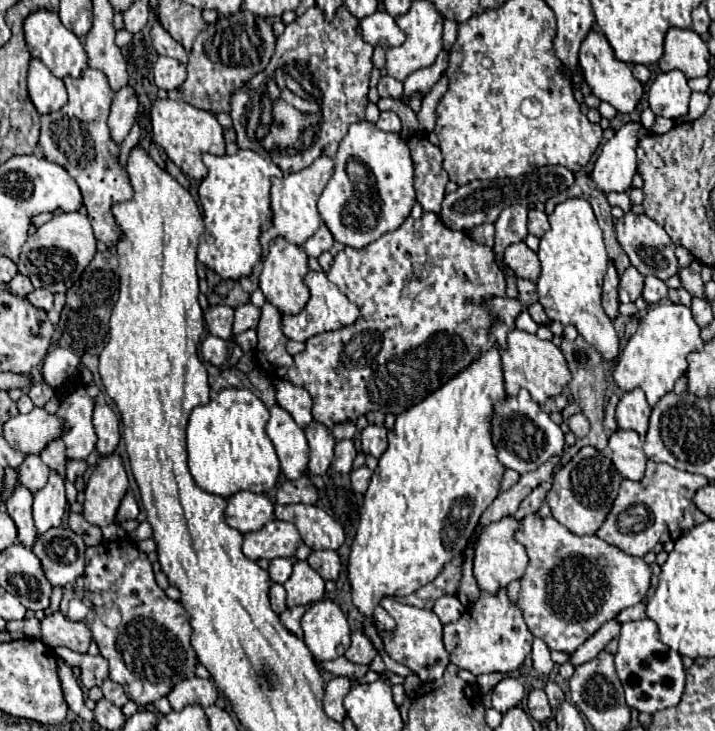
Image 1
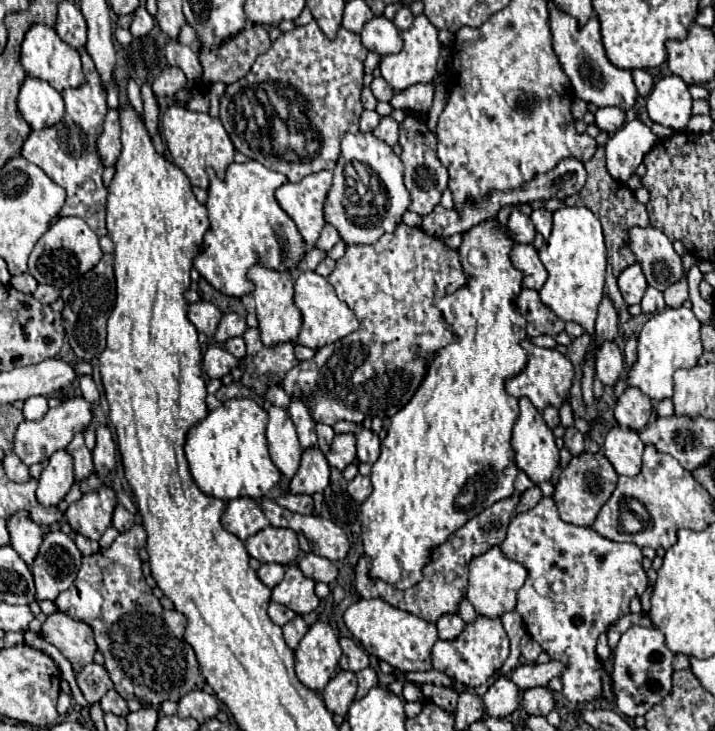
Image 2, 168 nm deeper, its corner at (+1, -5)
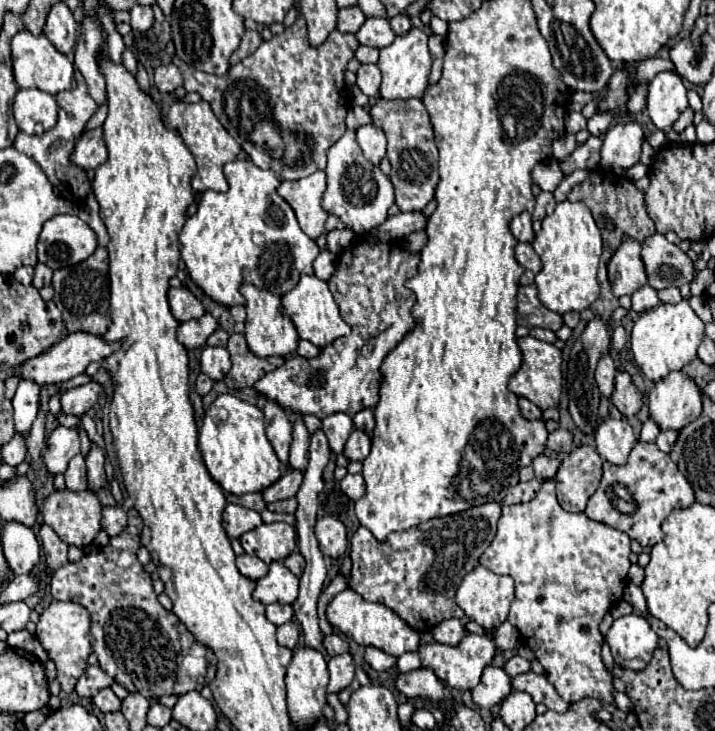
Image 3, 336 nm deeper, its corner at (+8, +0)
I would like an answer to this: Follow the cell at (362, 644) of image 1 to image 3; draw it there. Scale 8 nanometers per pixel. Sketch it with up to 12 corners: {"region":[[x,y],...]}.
{"region":[[338,634],[324,638],[324,648],[330,656],[350,652],[350,646]]}

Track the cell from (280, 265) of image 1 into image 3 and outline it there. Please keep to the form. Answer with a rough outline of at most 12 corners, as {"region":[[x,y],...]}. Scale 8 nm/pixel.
{"region":[[242,284],[246,342],[256,356],[288,356],[296,326],[280,296]]}

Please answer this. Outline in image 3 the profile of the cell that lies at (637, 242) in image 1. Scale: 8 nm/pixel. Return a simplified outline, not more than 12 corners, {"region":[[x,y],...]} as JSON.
{"region":[[664,234],[642,242],[642,262],[654,290],[684,286],[692,260]]}

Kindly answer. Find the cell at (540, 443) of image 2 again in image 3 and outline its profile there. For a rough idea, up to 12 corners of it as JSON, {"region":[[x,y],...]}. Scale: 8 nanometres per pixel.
{"region":[[518,398],[518,406],[524,418],[542,417],[542,411],[526,398]]}

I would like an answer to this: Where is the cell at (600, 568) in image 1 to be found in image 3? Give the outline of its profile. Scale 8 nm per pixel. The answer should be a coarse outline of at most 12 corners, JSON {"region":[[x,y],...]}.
{"region":[[546,480],[502,506],[480,558],[570,704],[612,704],[598,624],[630,538]]}

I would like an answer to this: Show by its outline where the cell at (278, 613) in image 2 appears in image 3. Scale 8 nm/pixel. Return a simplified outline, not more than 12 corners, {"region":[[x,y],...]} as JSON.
{"region":[[268,604],[266,618],[276,626],[292,620],[290,604]]}

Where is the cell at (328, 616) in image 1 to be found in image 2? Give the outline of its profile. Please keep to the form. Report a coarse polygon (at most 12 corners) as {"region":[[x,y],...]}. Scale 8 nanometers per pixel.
{"region":[[317,621],[295,651],[297,679],[323,693],[337,669],[335,631]]}

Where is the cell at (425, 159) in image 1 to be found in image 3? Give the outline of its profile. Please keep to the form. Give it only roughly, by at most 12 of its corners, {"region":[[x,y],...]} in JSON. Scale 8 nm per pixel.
{"region":[[422,100],[370,108],[388,138],[402,212],[422,210],[438,184],[438,150]]}

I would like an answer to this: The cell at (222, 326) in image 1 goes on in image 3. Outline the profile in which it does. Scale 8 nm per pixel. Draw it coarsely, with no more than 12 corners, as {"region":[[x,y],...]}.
{"region":[[170,288],[178,322],[204,316],[204,304],[188,288]]}

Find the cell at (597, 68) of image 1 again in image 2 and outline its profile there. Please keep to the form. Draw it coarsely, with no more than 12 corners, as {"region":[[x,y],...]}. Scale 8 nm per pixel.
{"region":[[547,1],[553,49],[575,95],[631,109],[631,71],[611,65],[599,19]]}

